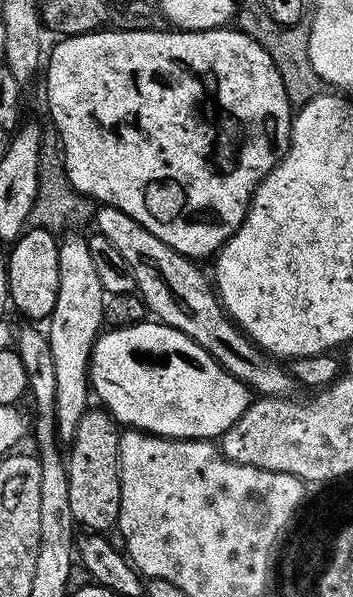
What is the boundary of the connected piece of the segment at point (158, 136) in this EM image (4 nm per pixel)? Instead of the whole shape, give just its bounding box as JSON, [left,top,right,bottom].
[43,28,295,260]

